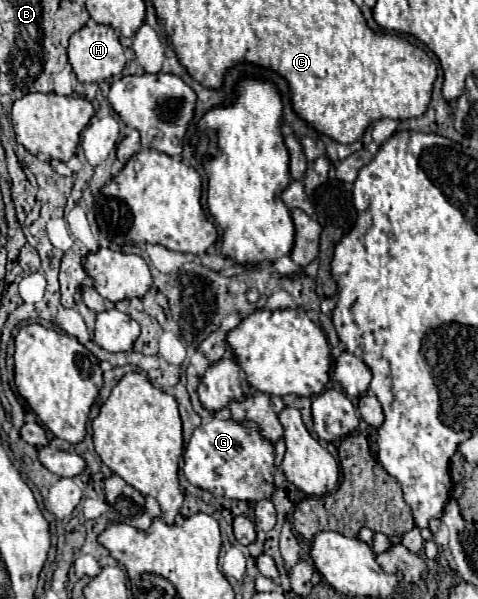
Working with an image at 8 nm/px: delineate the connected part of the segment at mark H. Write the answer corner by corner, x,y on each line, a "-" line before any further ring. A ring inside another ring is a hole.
92,19
80,31
76,31
70,37
68,61
70,61
78,81
92,81
92,83
100,83
104,79
120,75
124,65
126,65
124,49
120,45
120,39
118,39
116,31
112,27
108,27
108,25
100,25
96,21
92,21

